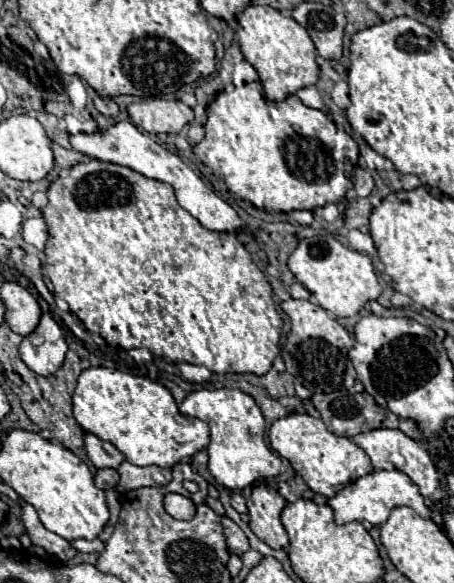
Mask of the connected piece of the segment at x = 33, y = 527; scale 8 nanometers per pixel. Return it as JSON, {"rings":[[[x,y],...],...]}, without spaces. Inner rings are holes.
{"rings":[[[30,504],[22,506],[22,522],[26,526],[26,532],[32,540],[32,544],[44,548],[48,554],[52,554],[60,562],[70,562],[70,560],[76,558],[78,550],[68,540],[64,540],[58,534],[46,530],[44,524],[40,522],[40,518],[38,518],[34,506],[30,506]]]}

